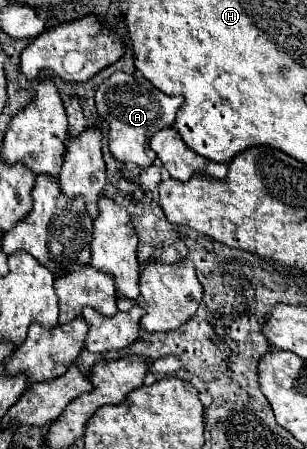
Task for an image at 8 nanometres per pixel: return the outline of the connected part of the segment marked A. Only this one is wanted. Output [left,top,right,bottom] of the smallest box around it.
[96,73,184,167]

